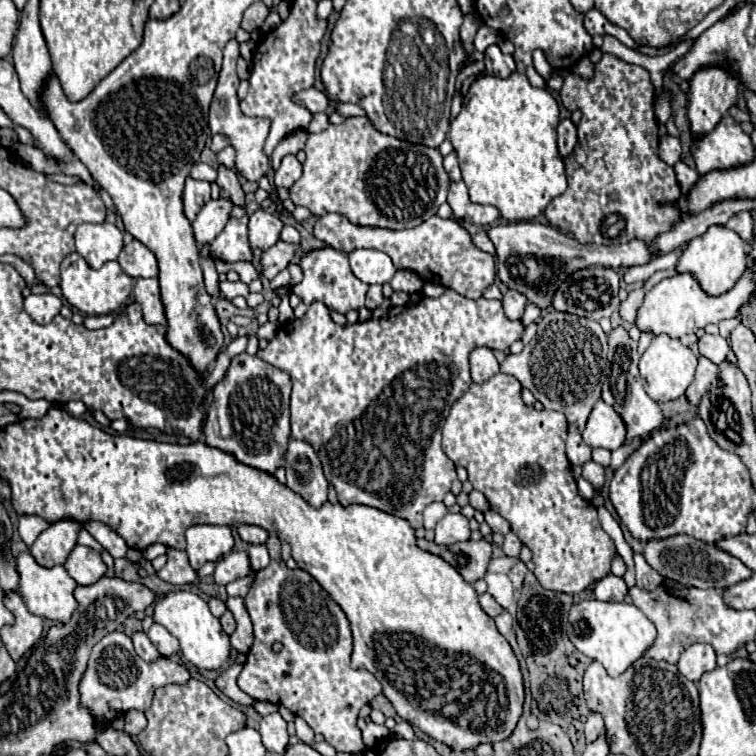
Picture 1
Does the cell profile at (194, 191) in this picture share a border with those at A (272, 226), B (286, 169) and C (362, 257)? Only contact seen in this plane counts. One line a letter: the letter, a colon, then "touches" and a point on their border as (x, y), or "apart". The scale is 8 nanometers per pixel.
A: apart
B: apart
C: apart

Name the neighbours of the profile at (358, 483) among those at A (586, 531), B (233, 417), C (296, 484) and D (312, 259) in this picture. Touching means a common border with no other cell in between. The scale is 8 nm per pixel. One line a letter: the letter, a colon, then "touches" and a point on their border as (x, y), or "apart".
A: touches (443, 426)
B: touches (291, 387)
C: touches (316, 454)
D: touches (319, 301)

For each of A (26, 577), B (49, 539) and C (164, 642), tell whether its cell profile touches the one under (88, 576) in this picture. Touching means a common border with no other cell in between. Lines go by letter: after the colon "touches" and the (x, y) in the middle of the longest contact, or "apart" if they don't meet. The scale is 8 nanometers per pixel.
A: touches (70, 574)
B: touches (70, 553)
C: apart

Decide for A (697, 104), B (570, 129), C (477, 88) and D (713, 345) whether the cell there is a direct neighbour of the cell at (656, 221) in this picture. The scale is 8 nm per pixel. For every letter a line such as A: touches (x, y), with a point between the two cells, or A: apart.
A: apart
B: touches (576, 143)
C: touches (566, 187)
D: apart

